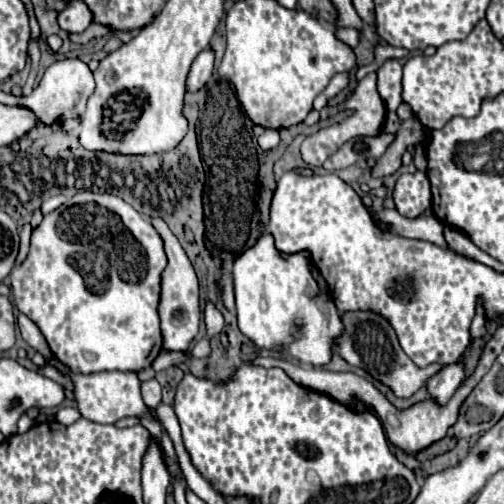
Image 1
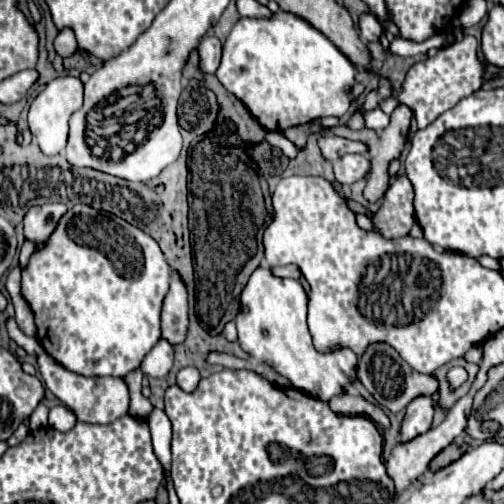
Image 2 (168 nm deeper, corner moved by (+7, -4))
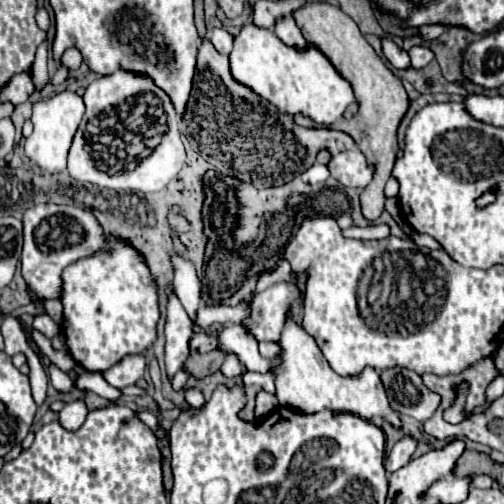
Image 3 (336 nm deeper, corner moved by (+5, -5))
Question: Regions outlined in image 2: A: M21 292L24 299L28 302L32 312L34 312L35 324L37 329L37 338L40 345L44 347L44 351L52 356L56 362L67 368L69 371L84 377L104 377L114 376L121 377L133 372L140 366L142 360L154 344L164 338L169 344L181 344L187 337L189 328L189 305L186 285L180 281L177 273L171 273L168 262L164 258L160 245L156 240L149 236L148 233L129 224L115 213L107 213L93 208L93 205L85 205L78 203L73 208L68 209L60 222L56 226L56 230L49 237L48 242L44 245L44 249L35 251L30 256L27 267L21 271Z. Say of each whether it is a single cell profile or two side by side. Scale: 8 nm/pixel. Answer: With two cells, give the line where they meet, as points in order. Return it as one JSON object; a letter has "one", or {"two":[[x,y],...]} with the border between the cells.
{"A":{"two":[[171,273],[167,294],[162,302],[160,313],[161,337]]}}

